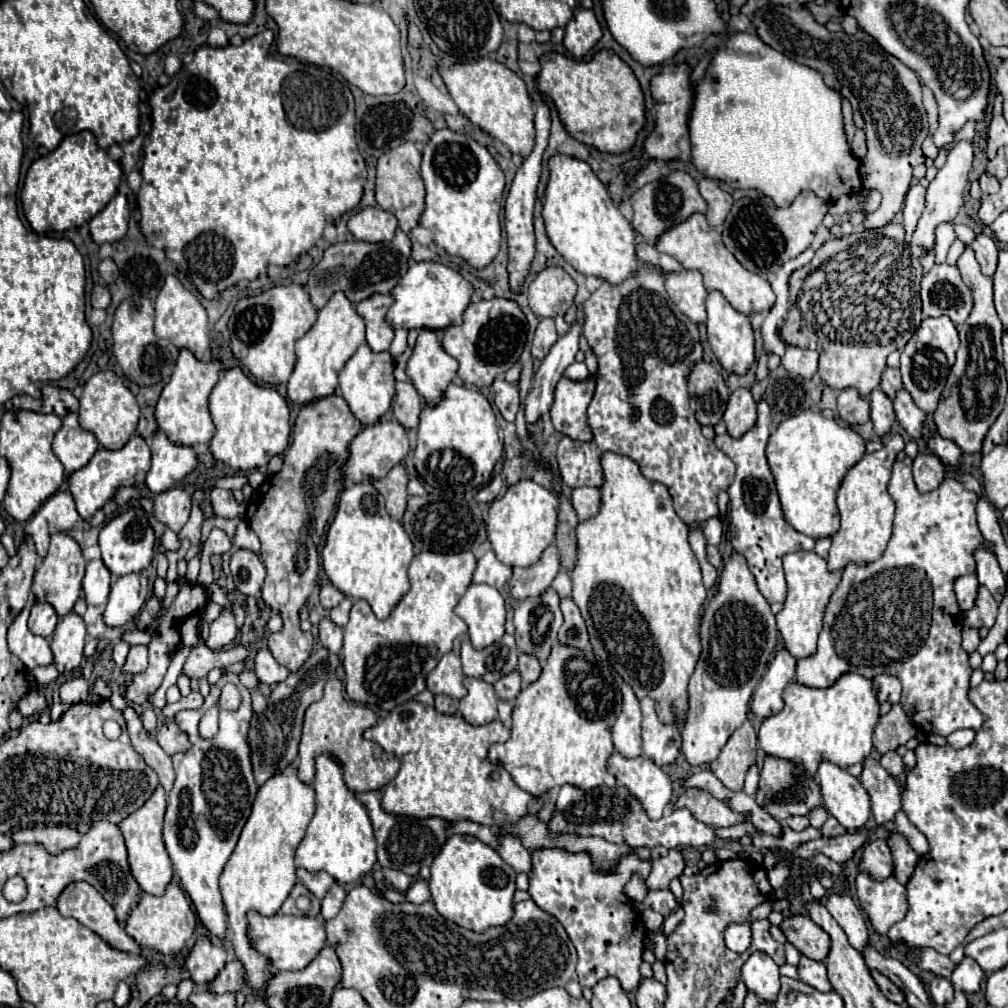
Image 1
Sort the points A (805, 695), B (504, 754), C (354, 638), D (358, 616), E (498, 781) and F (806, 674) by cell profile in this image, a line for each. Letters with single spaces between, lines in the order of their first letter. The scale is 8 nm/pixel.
A
B
C D
E
F

